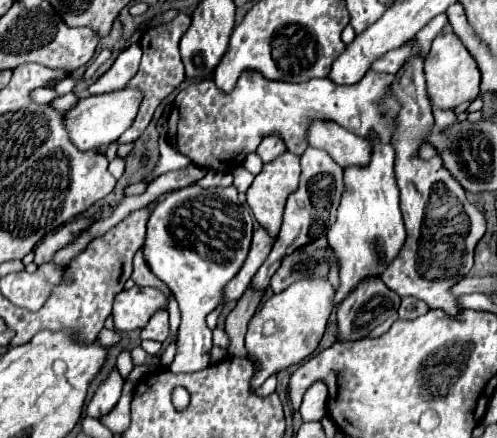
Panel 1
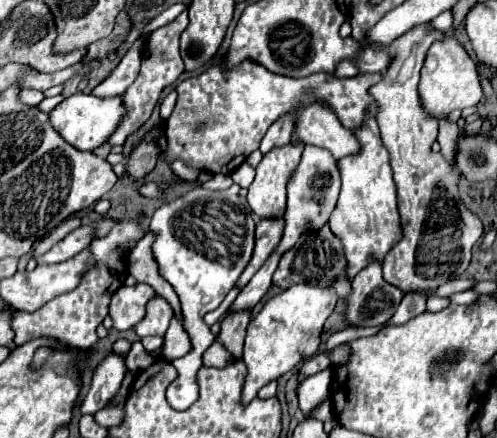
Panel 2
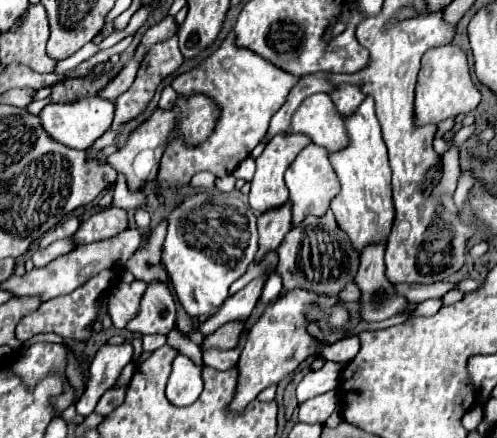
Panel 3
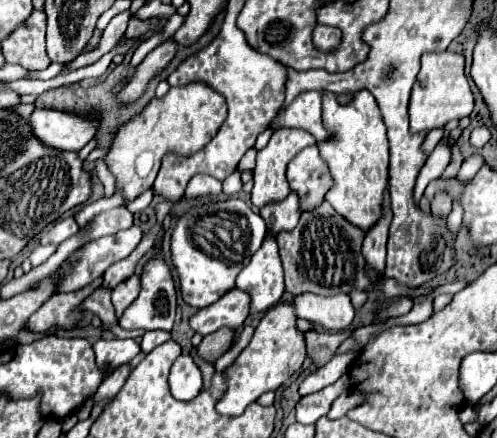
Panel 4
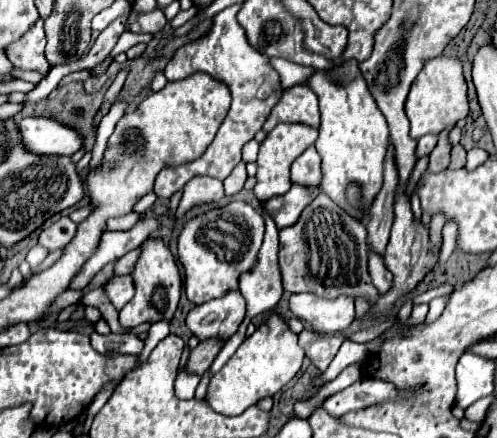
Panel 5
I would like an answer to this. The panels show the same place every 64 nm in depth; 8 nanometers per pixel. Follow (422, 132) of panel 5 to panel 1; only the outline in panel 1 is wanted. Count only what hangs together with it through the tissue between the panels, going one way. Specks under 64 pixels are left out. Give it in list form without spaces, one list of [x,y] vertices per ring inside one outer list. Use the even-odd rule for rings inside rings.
[[[450,30],[434,38],[432,48],[424,60],[424,74],[426,74],[426,90],[430,104],[440,110],[474,102],[480,96],[480,70],[476,66],[476,60],[470,56],[460,38]]]

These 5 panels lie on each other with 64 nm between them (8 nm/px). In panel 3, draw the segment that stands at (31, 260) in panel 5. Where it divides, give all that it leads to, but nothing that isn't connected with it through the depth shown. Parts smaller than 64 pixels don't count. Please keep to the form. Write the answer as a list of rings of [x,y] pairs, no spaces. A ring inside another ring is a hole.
[[[64,238],[64,240],[58,240],[58,242],[50,244],[48,248],[40,248],[40,250],[36,250],[36,252],[32,254],[32,262],[34,262],[34,266],[46,266],[48,262],[56,260],[56,258],[62,256],[64,252],[72,250],[72,244],[70,244],[70,242],[72,242],[70,238]]]

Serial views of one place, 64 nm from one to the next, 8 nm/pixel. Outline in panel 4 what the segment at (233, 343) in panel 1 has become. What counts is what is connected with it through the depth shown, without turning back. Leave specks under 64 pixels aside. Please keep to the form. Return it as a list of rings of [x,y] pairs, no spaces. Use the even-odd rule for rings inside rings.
[[[230,328],[204,336],[202,342],[200,342],[200,346],[196,348],[196,356],[202,358],[208,364],[214,364],[230,348],[232,336],[234,336],[234,332]]]

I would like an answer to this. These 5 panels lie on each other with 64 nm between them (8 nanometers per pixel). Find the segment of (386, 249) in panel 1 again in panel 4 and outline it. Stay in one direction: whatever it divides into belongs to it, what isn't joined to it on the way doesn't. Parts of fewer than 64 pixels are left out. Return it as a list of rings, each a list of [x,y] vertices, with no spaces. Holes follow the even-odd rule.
[[[322,90],[322,120],[330,138],[318,142],[318,150],[334,182],[326,192],[326,200],[348,222],[368,230],[380,218],[382,194],[388,180],[388,138],[378,104],[368,90],[352,92],[348,104],[340,104],[338,94]]]

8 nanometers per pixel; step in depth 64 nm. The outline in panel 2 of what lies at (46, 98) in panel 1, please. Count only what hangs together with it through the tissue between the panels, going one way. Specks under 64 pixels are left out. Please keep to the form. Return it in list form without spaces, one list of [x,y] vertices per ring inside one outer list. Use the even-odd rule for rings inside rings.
[[[24,88],[19,93],[19,99],[29,106],[38,105],[44,98],[43,92],[32,88]]]

